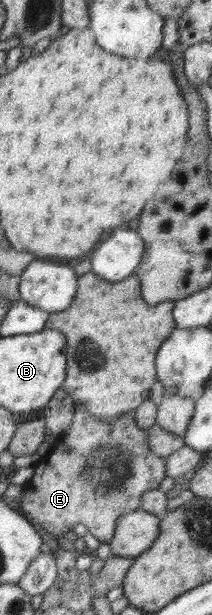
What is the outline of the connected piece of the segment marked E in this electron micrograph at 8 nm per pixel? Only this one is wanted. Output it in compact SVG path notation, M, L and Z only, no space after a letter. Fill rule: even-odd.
M82 403L76 407L73 415L76 413L80 413L80 417L73 419L70 427L52 445L47 453L48 461L43 456L33 466L34 475L24 484L20 509L42 532L49 533L52 539L82 523L98 541L109 543L118 518L126 512L140 510L142 495L158 488L167 476L165 460L152 453L148 432L137 424L135 411L123 412L118 417L104 421L94 417Z

